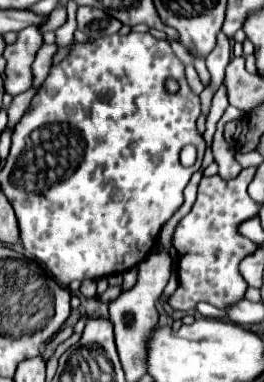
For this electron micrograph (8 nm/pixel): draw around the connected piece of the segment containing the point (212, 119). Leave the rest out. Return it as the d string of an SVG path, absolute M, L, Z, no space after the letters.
M221 86L219 90L217 90L217 94L213 96L213 104L211 104L211 110L209 110L209 116L207 116L207 128L205 128L205 134L203 134L203 138L207 140L207 144L211 144L211 138L213 138L213 134L215 134L215 126L217 126L217 122L221 120L221 116L223 116L223 112L225 112L225 108L227 108L229 104L227 104L227 98L225 98L225 88Z

